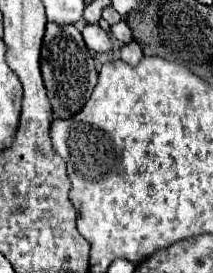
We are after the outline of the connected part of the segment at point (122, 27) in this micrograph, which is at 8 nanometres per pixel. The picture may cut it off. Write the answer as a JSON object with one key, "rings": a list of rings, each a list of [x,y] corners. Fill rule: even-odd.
{"rings":[[[122,17],[122,21],[118,21],[118,23],[114,23],[110,27],[110,33],[112,33],[112,37],[116,37],[122,43],[130,43],[132,41],[132,33],[130,33],[130,27],[126,25],[126,17]]]}

